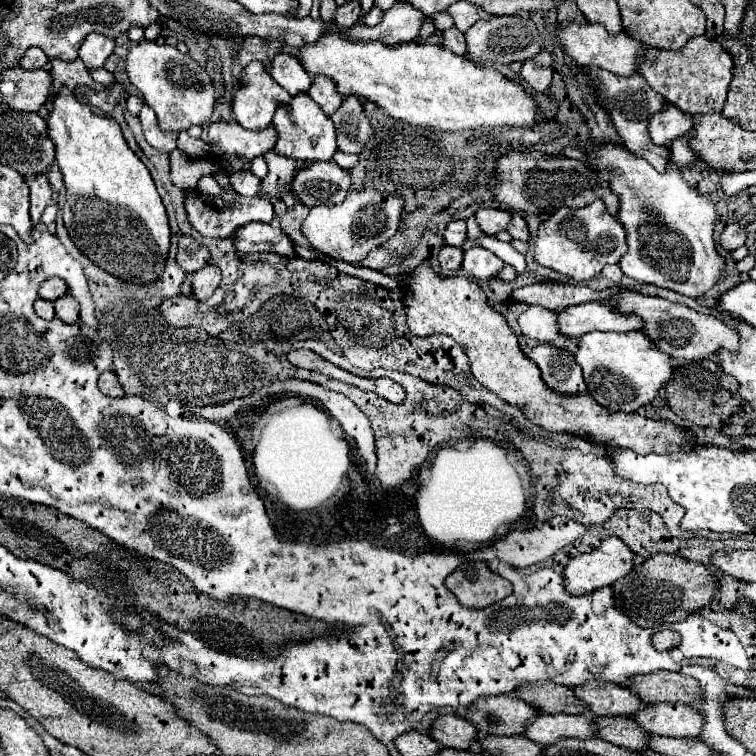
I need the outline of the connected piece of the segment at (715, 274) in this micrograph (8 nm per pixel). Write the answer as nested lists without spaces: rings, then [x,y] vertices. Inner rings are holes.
[[[588,140],[584,142],[584,148],[590,168],[596,172],[596,180],[606,182],[610,190],[620,198],[620,210],[616,220],[624,226],[628,244],[626,254],[618,262],[622,272],[640,284],[668,288],[690,298],[700,298],[706,290],[710,290],[724,276],[724,260],[718,256],[712,238],[716,206],[706,196],[702,196],[690,182],[686,182],[682,178],[682,172],[674,164],[668,164],[666,172],[658,172],[644,158],[634,156],[622,144],[614,142],[600,144],[596,140]]]

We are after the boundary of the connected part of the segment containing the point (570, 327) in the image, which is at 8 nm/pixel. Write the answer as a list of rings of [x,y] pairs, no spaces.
[[[588,302],[562,310],[558,314],[558,330],[562,336],[580,338],[586,332],[594,330],[614,330],[614,332],[630,332],[640,330],[640,318],[636,316],[620,316],[606,302]]]

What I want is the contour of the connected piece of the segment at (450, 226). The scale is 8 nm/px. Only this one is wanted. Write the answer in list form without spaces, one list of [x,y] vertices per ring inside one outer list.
[[[452,220],[444,228],[444,242],[448,246],[462,246],[466,242],[466,222],[464,220]]]

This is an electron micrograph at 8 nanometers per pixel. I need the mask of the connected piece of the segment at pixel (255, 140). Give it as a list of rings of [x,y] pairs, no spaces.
[[[216,122],[210,124],[208,138],[210,146],[222,154],[238,154],[252,160],[274,148],[278,132],[272,124],[262,130],[249,131],[237,122]]]

